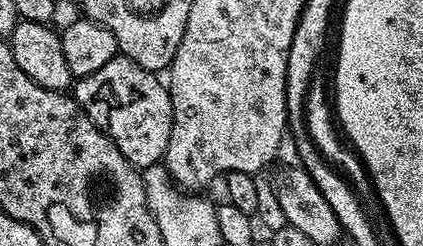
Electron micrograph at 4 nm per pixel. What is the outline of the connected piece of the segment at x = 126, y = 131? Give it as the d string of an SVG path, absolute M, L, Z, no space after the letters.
M117 54L102 70L79 77L74 84L74 95L82 110L86 110L130 163L143 170L163 161L172 133L172 103L165 81L157 73Z

